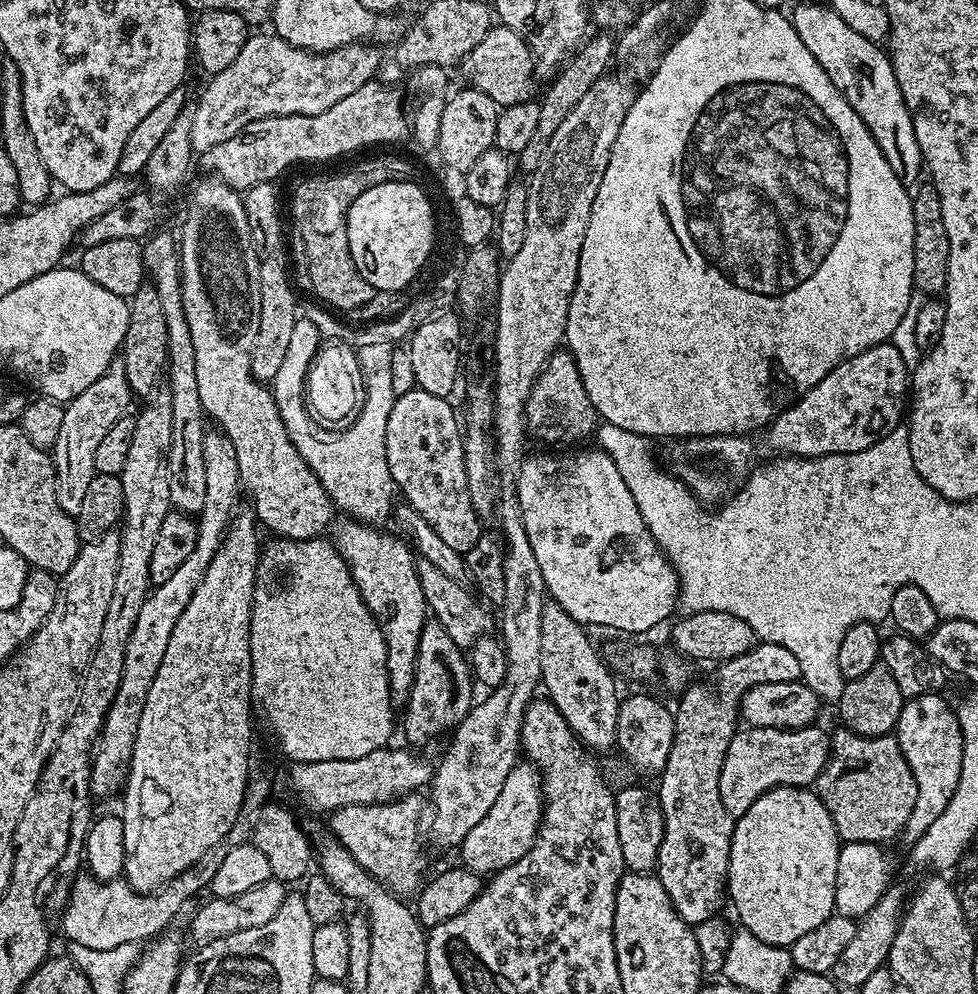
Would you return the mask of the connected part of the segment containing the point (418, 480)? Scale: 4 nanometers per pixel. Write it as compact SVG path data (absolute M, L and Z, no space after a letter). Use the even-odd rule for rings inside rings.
M415 387L396 398L393 409L386 416L386 462L392 475L393 485L403 499L450 545L453 550L469 552L482 534L482 521L470 502L470 490L466 482L466 462L464 461L464 437L458 412L452 409L451 399L438 394L426 394L426 390Z

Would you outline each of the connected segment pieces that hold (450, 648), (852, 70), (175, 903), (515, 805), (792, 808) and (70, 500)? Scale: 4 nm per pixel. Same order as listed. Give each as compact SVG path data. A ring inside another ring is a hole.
M430 618L422 626L422 638L418 638L418 658L414 666L414 682L410 686L408 701L402 705L404 712L404 736L413 749L439 738L443 732L451 733L457 728L474 705L472 698L474 677L469 667L465 649L450 638L446 626Z
M827 3L800 4L790 12L790 19L794 30L798 30L798 38L802 38L802 46L814 54L818 66L826 70L830 82L834 82L846 102L854 106L858 118L866 122L874 142L878 142L886 162L890 162L890 170L894 170L900 180L911 181L912 172L904 163L919 161L920 149L903 142L904 136L914 137L914 122L912 111L902 98L889 53L881 45L870 42L870 38L862 38L858 30L850 30L850 26L846 26L846 22L842 22L842 18L838 18L836 11Z
M227 843L214 846L199 864L175 876L157 892L147 894L135 892L123 878L100 881L91 874L77 875L71 881L68 905L60 916L60 928L64 931L65 941L68 944L90 946L90 950L114 950L114 946L151 941L167 929L164 927L183 910L184 903L191 896L198 895L203 888L205 891L211 885L214 870L218 870L228 849Z
M519 762L510 770L505 785L486 816L466 836L458 847L463 867L474 870L482 878L514 866L534 846L540 834L542 815L542 777L531 762Z
M811 787L771 788L736 821L730 842L727 895L740 915L743 931L762 938L767 944L791 946L814 926L822 926L836 912L834 886L838 878L838 854L841 846L830 810Z
M113 362L104 371L102 378L91 386L86 386L82 394L67 401L62 418L62 427L58 430L58 438L51 446L50 455L55 472L55 486L58 505L70 517L76 517L82 507L82 498L90 486L90 478L96 476L94 453L102 443L102 437L110 431L110 426L118 422L128 411L128 403L134 400L134 394L126 382L124 365Z

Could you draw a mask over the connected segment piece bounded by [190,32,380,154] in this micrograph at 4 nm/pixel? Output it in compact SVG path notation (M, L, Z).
M273 32L253 33L234 62L209 79L212 81L194 104L190 126L193 153L209 152L218 142L234 138L250 122L264 117L320 114L375 79L379 62L377 50L362 42L320 53L291 46Z

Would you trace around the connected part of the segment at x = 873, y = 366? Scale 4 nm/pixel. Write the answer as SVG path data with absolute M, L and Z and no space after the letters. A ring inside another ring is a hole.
M890 342L870 346L834 366L834 370L830 370L830 374L826 374L822 382L818 382L805 396L788 405L787 410L768 425L763 433L764 440L772 454L785 456L814 457L866 450L874 446L874 442L886 438L886 434L890 434L895 428L901 427L909 392L910 371L895 346Z

